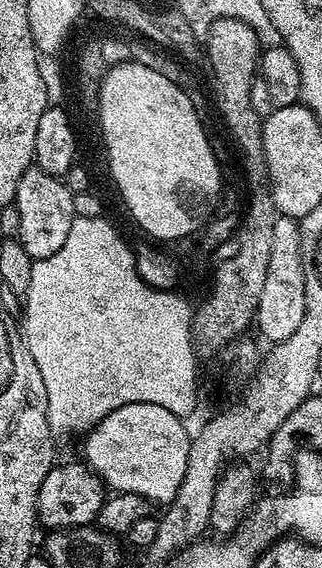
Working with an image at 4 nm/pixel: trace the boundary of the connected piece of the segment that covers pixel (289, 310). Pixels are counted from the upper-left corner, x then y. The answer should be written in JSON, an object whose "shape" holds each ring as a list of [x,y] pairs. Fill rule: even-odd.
{"shape":[[[276,216],[271,232],[269,265],[265,271],[265,287],[261,287],[259,310],[255,313],[257,329],[268,337],[268,342],[284,341],[301,327],[305,315],[305,279],[301,267],[301,235],[299,221],[293,217]]]}

